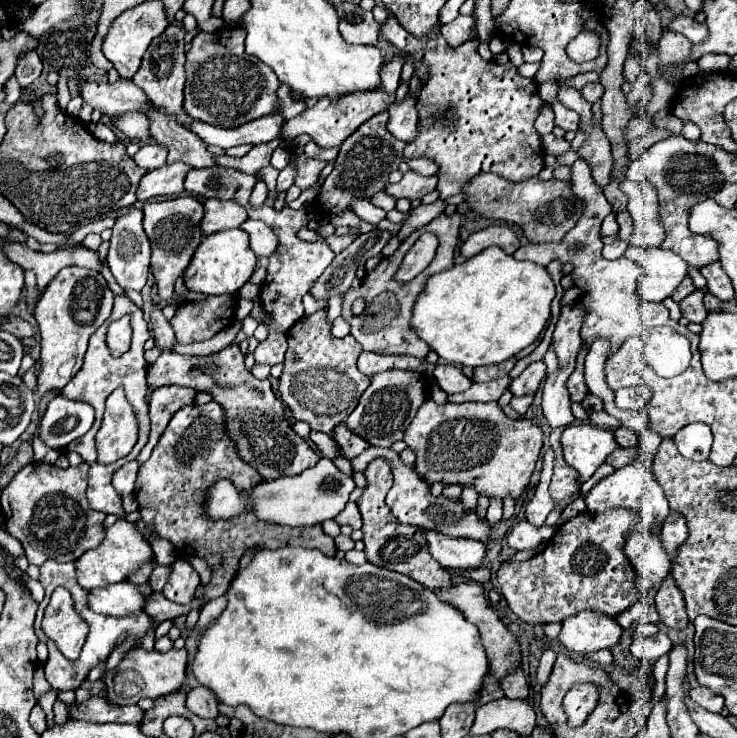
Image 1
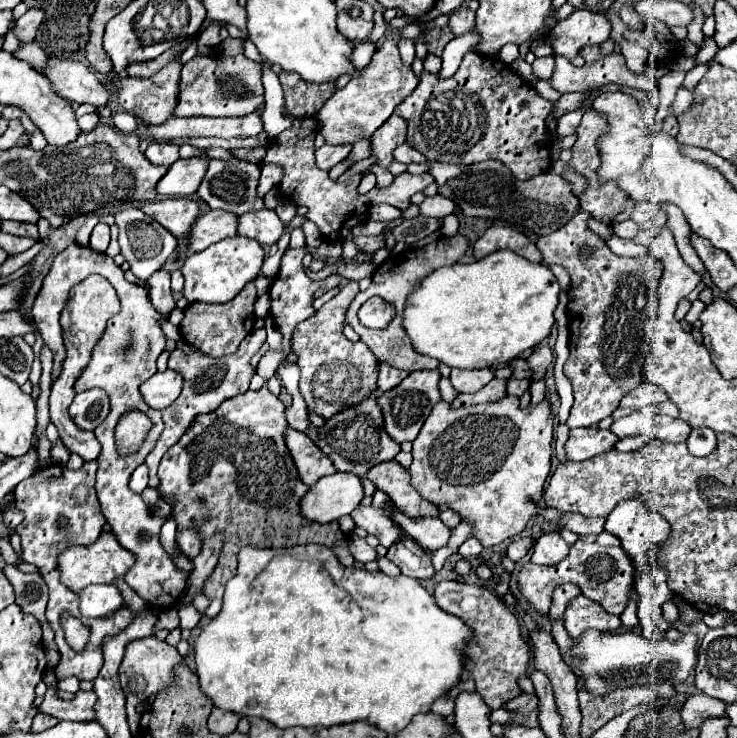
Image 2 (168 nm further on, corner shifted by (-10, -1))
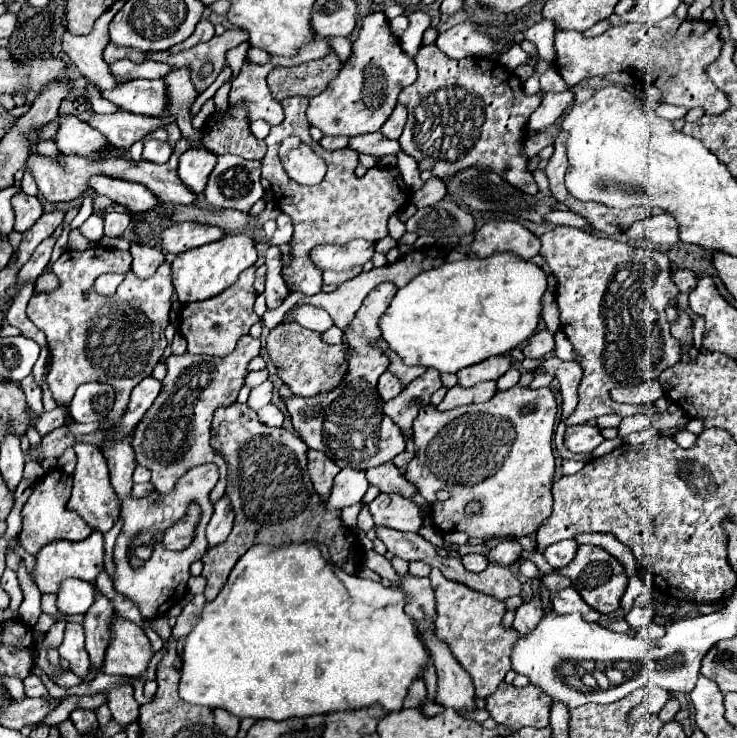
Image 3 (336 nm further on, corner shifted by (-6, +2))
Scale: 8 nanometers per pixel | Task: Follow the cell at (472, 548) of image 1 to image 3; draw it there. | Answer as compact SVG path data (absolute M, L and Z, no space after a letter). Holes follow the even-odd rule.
M378 494L368 504L368 510L376 526L386 526L402 532L418 532L422 526L420 508L400 494Z

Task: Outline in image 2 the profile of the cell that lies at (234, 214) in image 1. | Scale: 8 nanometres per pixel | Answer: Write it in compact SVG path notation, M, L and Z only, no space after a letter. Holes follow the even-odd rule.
M210 209L194 223L190 233L188 253L204 251L212 243L218 243L224 237L234 237L234 235L236 235L236 215L230 211Z

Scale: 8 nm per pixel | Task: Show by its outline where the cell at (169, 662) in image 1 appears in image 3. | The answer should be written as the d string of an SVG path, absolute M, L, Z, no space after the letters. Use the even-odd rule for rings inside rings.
M116 614L110 624L110 632L102 672L112 676L140 676L152 658L144 630Z

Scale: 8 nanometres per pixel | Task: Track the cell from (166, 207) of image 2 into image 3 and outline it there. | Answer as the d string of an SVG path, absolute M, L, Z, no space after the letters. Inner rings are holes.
M104 174L90 176L88 182L96 194L108 196L112 202L124 204L124 206L132 208L132 212L140 214L140 212L156 208L156 198L144 184L122 180L122 178L112 178L112 176L104 176Z

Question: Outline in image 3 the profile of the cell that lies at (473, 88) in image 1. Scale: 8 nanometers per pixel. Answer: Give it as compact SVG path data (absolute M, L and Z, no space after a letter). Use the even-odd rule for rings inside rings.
M422 44L414 56L418 69L418 78L414 84L400 92L398 102L408 108L408 122L400 136L400 148L416 158L420 170L430 170L436 178L448 180L464 168L494 168L502 180L526 194L538 194L534 176L526 172L528 158L520 156L520 146L524 140L524 126L530 114L538 108L542 92L536 96L526 96L522 82L514 72L508 72L502 64L496 64L488 58L448 58L436 44Z

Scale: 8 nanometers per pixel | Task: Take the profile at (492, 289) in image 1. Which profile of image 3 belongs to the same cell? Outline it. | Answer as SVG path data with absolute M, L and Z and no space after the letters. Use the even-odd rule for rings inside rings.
M494 254L490 258L466 256L464 260L444 262L440 268L422 272L412 282L398 288L380 318L380 332L388 348L396 352L404 364L436 368L438 372L458 372L490 356L506 354L528 340L536 332L540 320L544 290L544 270L528 260L510 254Z

